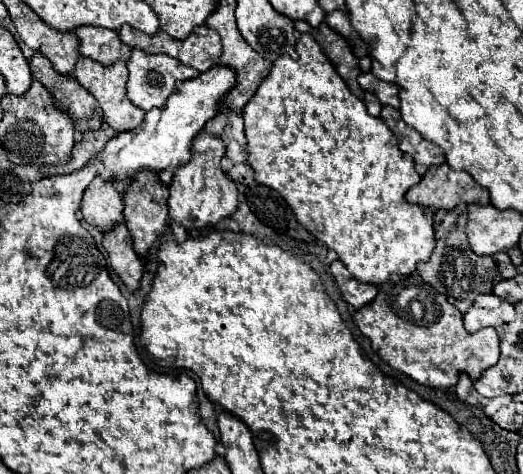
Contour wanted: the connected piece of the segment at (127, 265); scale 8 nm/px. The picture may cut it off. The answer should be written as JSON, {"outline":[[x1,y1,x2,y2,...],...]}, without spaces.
{"outline":[[120,224,116,230,104,234,104,248,110,256,110,264,114,272,122,278,126,288,130,292,138,290,142,274,144,274,144,266,132,248,132,236,128,228]]}

